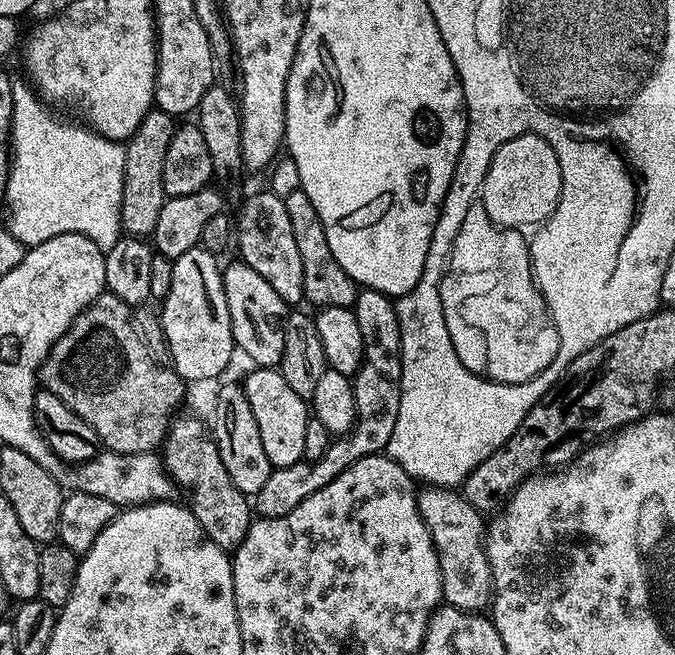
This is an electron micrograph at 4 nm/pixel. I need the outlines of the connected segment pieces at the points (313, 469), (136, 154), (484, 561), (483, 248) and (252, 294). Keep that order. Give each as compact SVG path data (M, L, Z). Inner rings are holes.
M360 288L356 293L356 302L351 307L354 318L358 322L358 330L362 334L364 343L364 361L360 363L360 369L352 380L354 390L354 402L356 403L356 423L349 432L337 435L328 446L328 452L317 460L299 460L294 466L285 468L273 468L270 478L262 485L262 490L254 498L254 512L260 518L282 518L282 514L290 514L294 506L302 506L314 490L322 490L326 482L334 482L342 470L350 470L354 462L358 462L367 456L375 456L383 453L390 442L390 434L394 434L394 422L398 422L398 410L400 409L400 327L396 317L396 305L393 297L382 294L373 288Z
M153 110L146 114L146 118L142 118L138 130L134 130L134 134L126 142L120 227L127 235L148 238L151 237L154 226L158 226L158 214L162 214L166 199L162 186L162 162L166 162L166 146L170 146L170 138L177 127L177 121L173 117Z
M425 487L416 501L438 554L443 603L463 612L483 613L492 603L492 571L484 549L485 517L464 495L450 488Z
M480 202L474 203L466 210L466 218L462 218L462 226L458 230L458 238L454 238L452 254L448 257L448 267L444 274L444 280L440 284L440 293L442 294L442 314L446 318L446 330L450 330L450 342L454 342L454 350L466 366L466 370L483 374L487 379L496 381L497 384L521 384L530 378L534 378L550 362L554 362L554 354L558 354L558 330L552 321L552 315L549 314L540 289L536 286L536 280L532 277L532 253L530 251L529 241L523 231L515 228L497 227L494 221L487 216L486 210Z
M243 262L223 265L224 289L226 290L226 306L230 310L230 330L232 342L253 361L257 368L276 368L282 358L284 345L284 319L288 317L290 308L278 293L258 274L250 270Z

